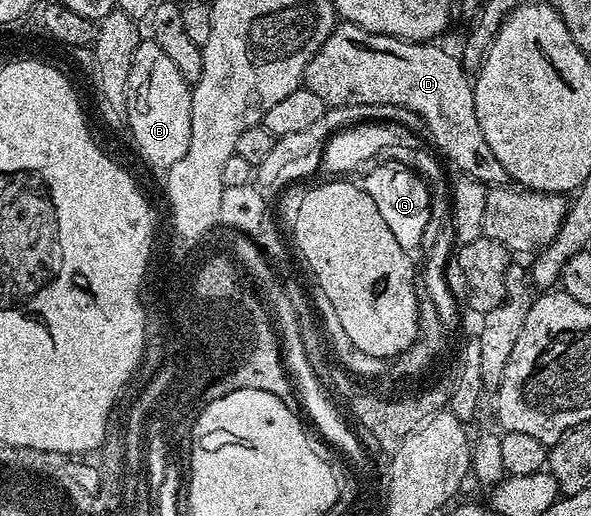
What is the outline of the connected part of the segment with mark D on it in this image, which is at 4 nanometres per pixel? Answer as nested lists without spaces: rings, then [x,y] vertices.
[[[341,22],[329,35],[327,42],[319,46],[315,58],[307,62],[303,86],[311,90],[311,94],[323,98],[323,102],[330,108],[376,104],[409,108],[421,120],[424,131],[429,131],[434,144],[432,147],[446,161],[449,159],[458,168],[456,170],[458,173],[475,178],[486,186],[508,185],[510,178],[507,170],[503,170],[499,158],[491,154],[491,146],[487,146],[487,138],[483,138],[483,130],[479,130],[479,118],[475,118],[475,98],[470,73],[458,57],[456,60],[447,49],[440,48],[439,45],[437,42],[400,40],[394,36],[368,32],[358,24]]]

